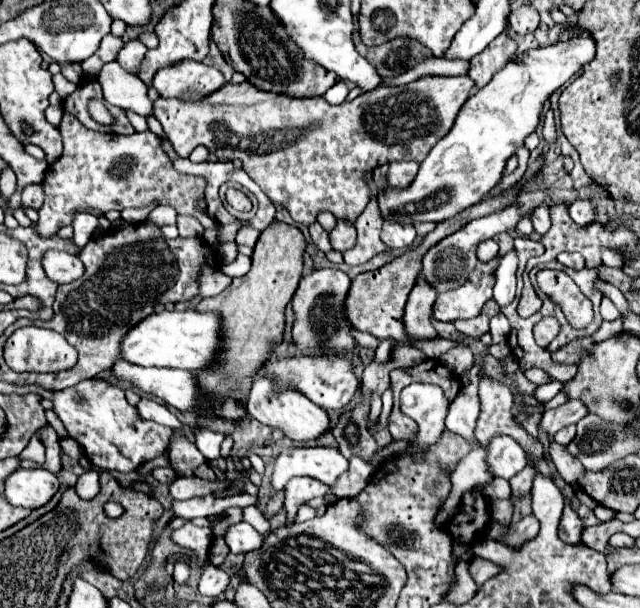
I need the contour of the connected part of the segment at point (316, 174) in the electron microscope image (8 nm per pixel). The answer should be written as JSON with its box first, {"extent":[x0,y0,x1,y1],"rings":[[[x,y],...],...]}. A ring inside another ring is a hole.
{"extent":[152,76,474,224],"rings":[[[422,76],[406,86],[380,86],[380,88],[374,88],[366,94],[360,94],[358,98],[354,100],[346,100],[338,106],[332,106],[328,104],[324,98],[320,96],[314,96],[314,98],[292,98],[292,96],[286,96],[286,94],[276,94],[276,92],[266,92],[266,90],[260,90],[256,86],[252,86],[250,82],[240,82],[240,84],[232,84],[232,82],[226,82],[222,84],[216,92],[200,98],[200,100],[182,100],[182,98],[164,98],[160,96],[158,100],[152,102],[154,106],[154,118],[162,124],[162,130],[166,134],[166,138],[172,142],[174,150],[178,156],[182,158],[188,158],[188,154],[198,146],[206,146],[212,154],[218,156],[218,160],[240,160],[242,162],[242,168],[244,172],[264,190],[264,194],[278,206],[286,208],[290,212],[290,216],[298,222],[298,224],[312,224],[316,220],[316,214],[320,212],[332,212],[338,220],[344,220],[344,222],[350,222],[354,224],[356,218],[362,214],[362,210],[368,206],[370,202],[370,186],[366,182],[366,174],[372,172],[374,168],[382,166],[382,164],[390,164],[390,162],[396,162],[396,160],[418,160],[422,162],[424,160],[424,154],[428,154],[428,150],[440,140],[444,138],[444,134],[448,134],[448,130],[452,128],[454,120],[456,120],[456,114],[460,112],[460,108],[464,106],[464,102],[472,96],[474,92],[474,86],[472,86],[472,80],[470,78],[464,78],[464,76]]]}

